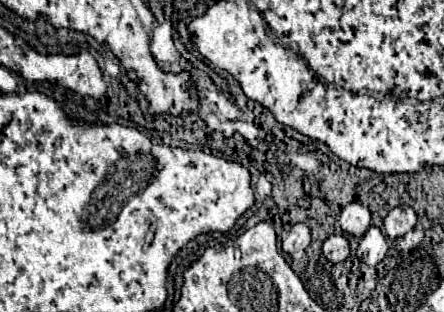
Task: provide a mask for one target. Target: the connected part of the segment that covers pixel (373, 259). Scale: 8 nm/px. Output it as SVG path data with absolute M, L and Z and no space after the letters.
M371 226L365 236L361 238L359 242L359 248L357 248L357 258L369 266L375 266L379 264L385 256L387 256L387 240L383 236L383 232L377 228L377 226Z

